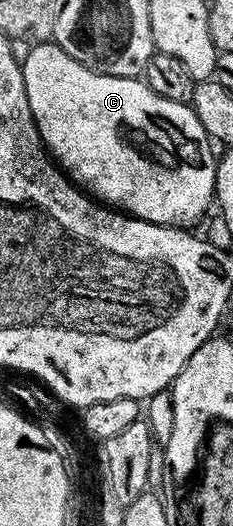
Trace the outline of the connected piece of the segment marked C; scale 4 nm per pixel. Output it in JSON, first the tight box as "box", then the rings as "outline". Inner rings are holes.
{"box":[21,43,216,227],"outline":[[[38,43],[33,46],[31,54],[26,62],[21,64],[22,78],[26,88],[26,98],[28,107],[34,116],[34,122],[38,128],[38,134],[42,136],[42,143],[46,146],[51,158],[75,182],[80,183],[81,188],[85,190],[91,198],[113,207],[132,217],[139,217],[141,221],[151,221],[154,225],[172,225],[175,227],[194,227],[198,220],[206,213],[206,208],[211,208],[215,200],[214,184],[216,183],[216,153],[210,150],[212,139],[204,131],[200,119],[196,119],[193,108],[187,103],[176,102],[172,99],[164,98],[158,95],[156,91],[149,88],[145,80],[138,77],[113,77],[92,71],[84,67],[76,59],[69,57],[59,45],[53,43]]]}

